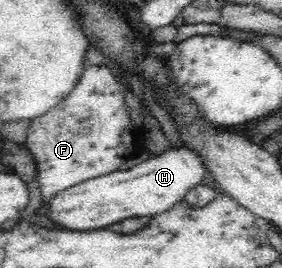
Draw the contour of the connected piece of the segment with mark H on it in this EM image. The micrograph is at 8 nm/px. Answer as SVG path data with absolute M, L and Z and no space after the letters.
M185 145L178 148L172 147L159 155L150 155L147 160L129 169L111 171L111 173L87 179L87 181L59 191L47 207L47 216L56 225L61 225L63 229L71 231L97 230L130 217L145 215L149 218L152 215L163 213L163 211L169 211L175 203L185 199L185 195L189 193L189 190L193 189L195 185L199 185L207 174L207 166L203 164L203 160L199 158L199 154L195 150L191 150Z

